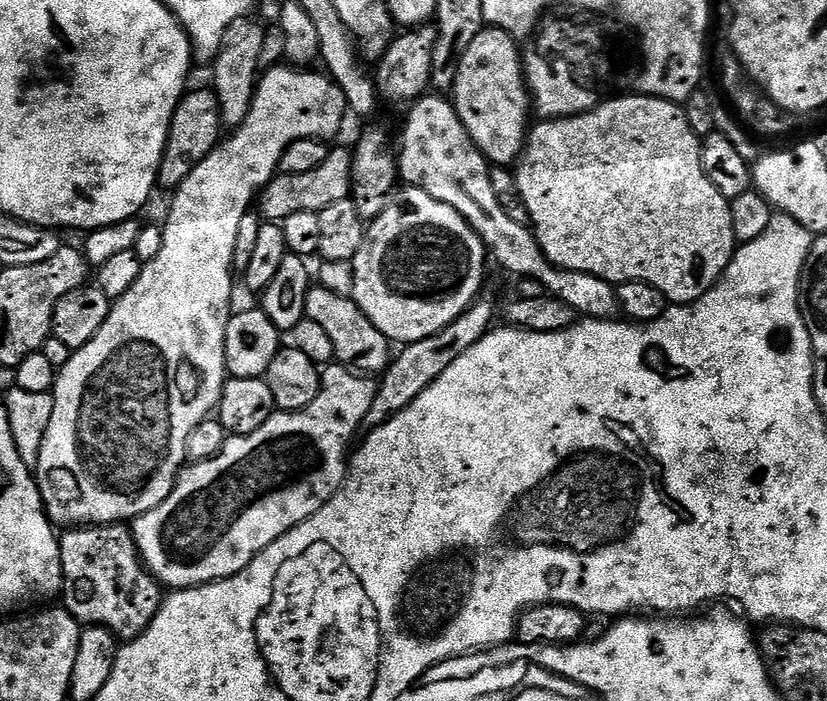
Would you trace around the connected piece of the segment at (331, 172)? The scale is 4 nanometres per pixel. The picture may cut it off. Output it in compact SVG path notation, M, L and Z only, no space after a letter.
M333 147L322 166L309 170L307 174L276 174L260 196L259 215L268 222L282 222L290 214L321 212L333 202L349 199L352 190L352 152Z

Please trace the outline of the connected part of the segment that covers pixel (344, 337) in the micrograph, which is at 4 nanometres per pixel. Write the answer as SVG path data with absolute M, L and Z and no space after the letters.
M313 286L306 294L304 314L307 319L318 322L322 330L326 330L330 342L334 342L334 354L339 363L351 366L361 374L380 374L388 367L390 341L376 329L374 322L370 322L370 318L366 318L366 314L362 314L362 310L351 296L334 294L325 288Z

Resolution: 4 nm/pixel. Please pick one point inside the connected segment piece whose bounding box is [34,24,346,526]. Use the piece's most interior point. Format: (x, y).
(125, 405)

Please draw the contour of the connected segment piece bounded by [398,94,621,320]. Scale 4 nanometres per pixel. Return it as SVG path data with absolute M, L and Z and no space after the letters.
M425 94L411 105L408 117L404 120L404 133L398 136L398 176L405 185L421 188L430 194L430 198L438 198L438 202L446 202L472 227L478 234L478 238L486 249L487 255L492 256L508 272L513 272L516 278L534 279L542 282L545 293L553 296L556 300L566 302L581 317L593 320L607 320L621 315L620 303L616 297L616 289L613 284L598 278L594 274L586 274L578 270L566 270L559 268L556 264L551 264L546 258L546 254L540 249L539 242L536 241L536 234L531 227L522 226L498 206L498 198L494 198L494 186L490 182L490 165L484 159L483 153L471 140L467 133L466 126L462 124L455 106L451 99L443 100L440 94Z

